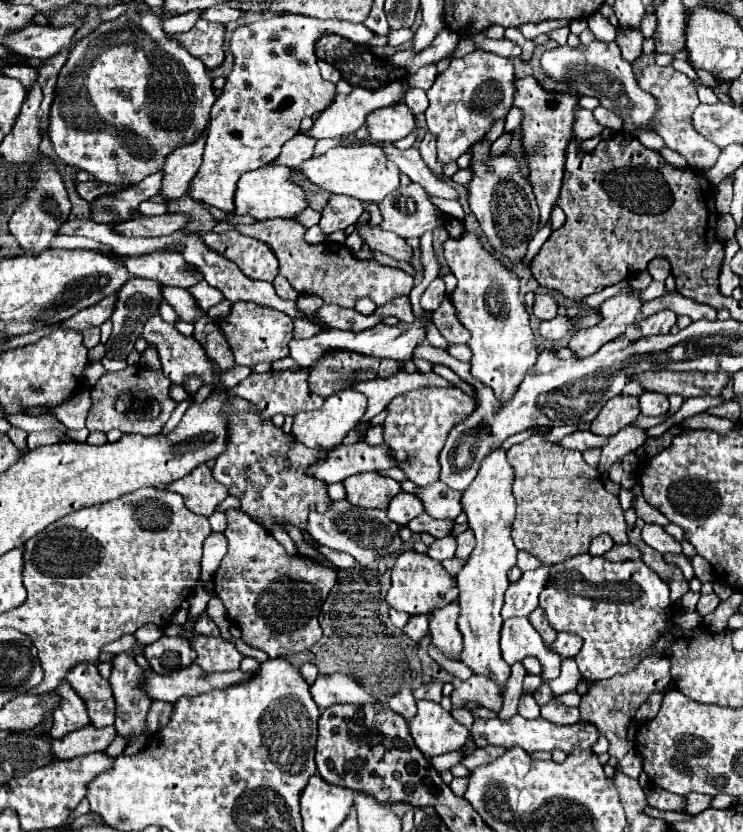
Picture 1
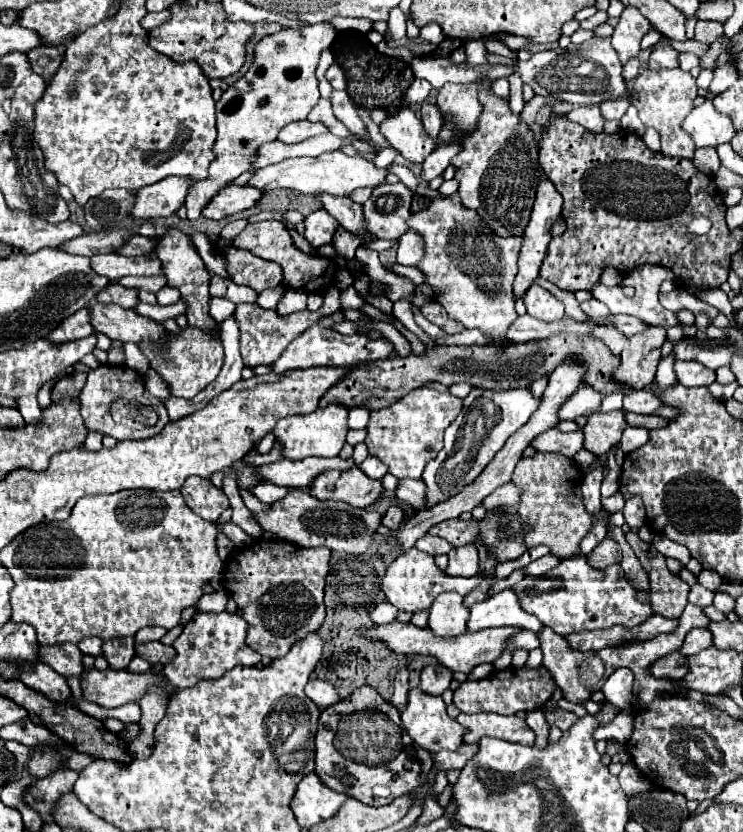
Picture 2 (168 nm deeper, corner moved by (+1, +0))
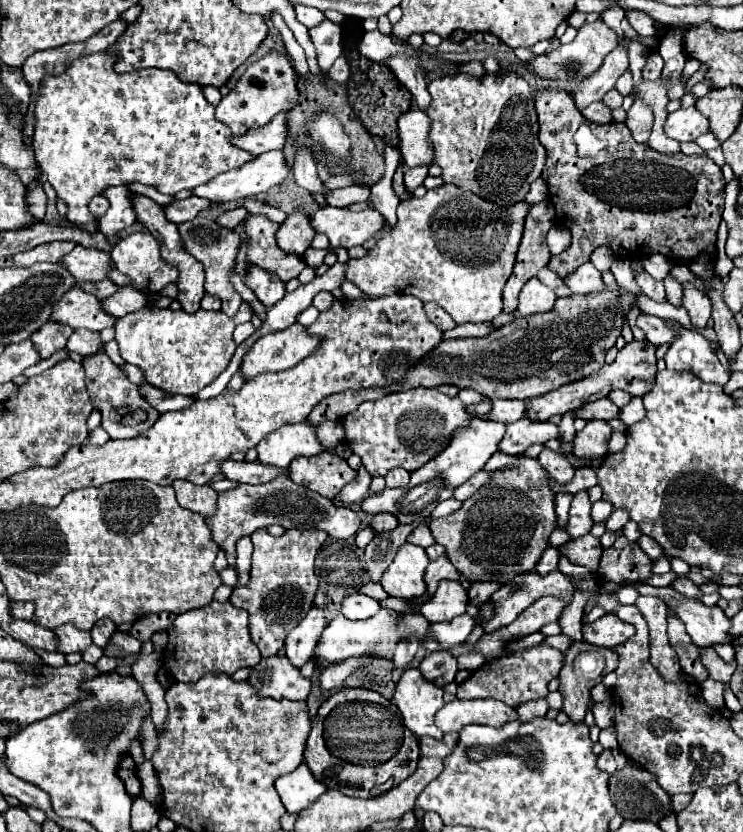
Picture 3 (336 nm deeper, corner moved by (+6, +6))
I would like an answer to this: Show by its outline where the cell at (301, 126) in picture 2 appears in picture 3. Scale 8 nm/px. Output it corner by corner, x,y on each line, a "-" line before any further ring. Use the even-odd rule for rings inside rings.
279,113
277,117
273,117
273,121
269,121
269,125
263,125
261,129
253,129
253,133
247,133
245,137
233,137
233,143
239,145
241,149
249,149
249,153
255,155
273,149
283,149
289,139
287,119
289,119
287,113

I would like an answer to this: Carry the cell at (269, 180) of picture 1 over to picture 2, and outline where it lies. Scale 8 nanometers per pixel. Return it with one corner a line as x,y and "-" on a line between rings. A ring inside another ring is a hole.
230,185
218,191
218,195
210,199
210,203
206,203
206,207
202,209
202,215
208,219
224,219
228,215
250,209
254,203
258,203
260,197
262,197
262,191
254,187

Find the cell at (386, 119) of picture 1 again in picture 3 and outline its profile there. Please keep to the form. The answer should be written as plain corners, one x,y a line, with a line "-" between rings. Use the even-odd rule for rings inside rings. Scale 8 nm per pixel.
411,109
397,119
399,151
407,167
433,163
433,145
427,135
429,127
431,121
427,113
421,113
419,109

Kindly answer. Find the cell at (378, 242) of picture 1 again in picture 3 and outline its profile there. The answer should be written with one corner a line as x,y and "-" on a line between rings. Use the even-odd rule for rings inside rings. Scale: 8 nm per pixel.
299,151
297,159
293,163
293,177
297,181
299,187
303,187
309,193
319,193
319,195
327,195
329,189
323,185
323,181
317,175
317,165
311,157
309,151

